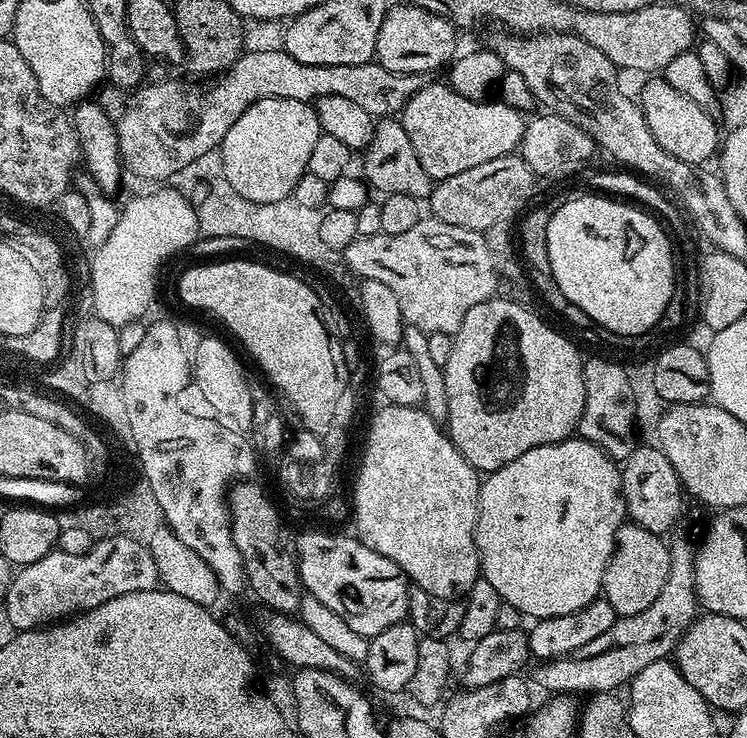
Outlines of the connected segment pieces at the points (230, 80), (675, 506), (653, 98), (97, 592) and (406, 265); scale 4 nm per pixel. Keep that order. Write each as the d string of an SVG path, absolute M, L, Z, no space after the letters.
M268 48L265 52L245 51L232 63L226 74L211 81L212 88L200 89L198 85L187 84L184 80L160 80L157 84L148 82L135 89L133 96L136 97L133 98L132 105L121 114L120 120L118 116L115 121L123 167L146 180L168 182L178 171L188 168L208 152L219 149L230 126L234 126L234 122L242 118L247 108L254 106L254 102L262 98L294 98L315 102L333 96L346 98L346 102L355 102L373 118L392 118L403 112L406 102L410 102L414 94L422 91L426 83L425 77L419 72L386 70L386 66L375 62L350 66L310 66L298 62L298 58L294 58L289 52L276 48Z
M641 443L622 461L620 477L624 491L624 505L628 511L627 519L631 523L657 534L668 534L680 520L686 493L680 486L680 479L674 466L670 466L670 458L662 454L659 446L649 444Z
M648 78L644 89L638 95L638 103L644 110L644 117L648 120L650 134L674 158L687 164L703 165L708 159L715 157L718 145L722 140L722 132L716 129L716 124L711 120L710 112L692 101L686 94L679 93L663 78Z
M93 543L90 551L82 554L66 554L53 550L19 569L20 572L8 584L8 597L4 600L4 612L16 632L30 632L82 612L89 612L110 598L122 594L153 591L161 583L155 562L143 543L124 544Z
M421 218L416 225L411 226L410 230L401 233L357 236L354 242L350 242L350 246L344 248L342 260L348 263L350 271L357 272L357 277L365 280L373 280L374 282L383 282L385 286L390 286L390 290L394 290L394 295L398 297L398 306L402 306L405 325L413 324L414 326L418 326L418 330L422 330L426 333L437 332L438 334L455 334L462 326L462 318L466 318L466 314L470 314L470 310L476 304L491 300L497 295L498 275L495 270L494 258L491 257L491 252L487 248L485 233L466 230L462 226L450 226L446 222L442 222L435 218Z

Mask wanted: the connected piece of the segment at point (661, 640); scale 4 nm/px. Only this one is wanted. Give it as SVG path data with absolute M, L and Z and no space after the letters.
M684 540L671 541L668 553L670 574L666 574L666 583L658 593L658 598L654 598L654 602L650 602L642 614L619 617L614 626L610 626L610 630L586 642L586 646L578 646L578 650L568 656L543 661L536 672L537 689L545 688L548 694L615 693L623 689L639 672L646 670L650 662L669 659L675 653L682 634L686 634L698 615L698 601L692 565L693 545L688 545Z

